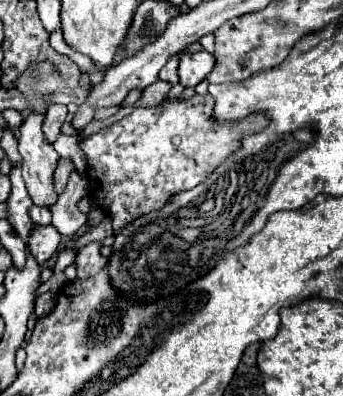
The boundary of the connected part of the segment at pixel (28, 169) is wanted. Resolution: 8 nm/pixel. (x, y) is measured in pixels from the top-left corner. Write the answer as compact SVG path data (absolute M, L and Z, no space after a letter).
M29 114L21 124L19 138L19 154L23 158L23 180L27 184L27 192L35 206L53 208L57 204L57 192L53 188L53 172L59 160L59 154L53 146L45 142L41 130L43 114Z

